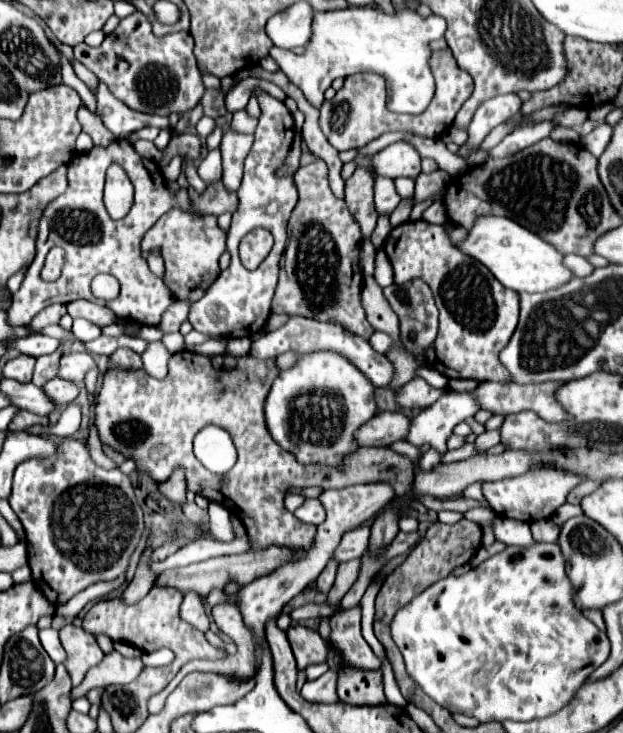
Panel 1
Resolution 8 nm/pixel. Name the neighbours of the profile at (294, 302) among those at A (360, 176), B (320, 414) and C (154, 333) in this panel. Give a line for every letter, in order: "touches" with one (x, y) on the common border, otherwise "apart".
A: touches (353, 218)
B: apart
C: apart

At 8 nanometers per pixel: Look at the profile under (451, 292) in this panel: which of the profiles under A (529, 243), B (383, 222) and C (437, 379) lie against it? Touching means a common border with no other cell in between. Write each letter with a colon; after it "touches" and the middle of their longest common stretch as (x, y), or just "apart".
A: touches (487, 269)
B: touches (386, 237)
C: touches (436, 371)

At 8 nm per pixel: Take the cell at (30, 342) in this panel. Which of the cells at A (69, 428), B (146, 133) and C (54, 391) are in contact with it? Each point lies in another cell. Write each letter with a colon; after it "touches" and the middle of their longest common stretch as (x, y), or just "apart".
A: apart
B: apart
C: apart

